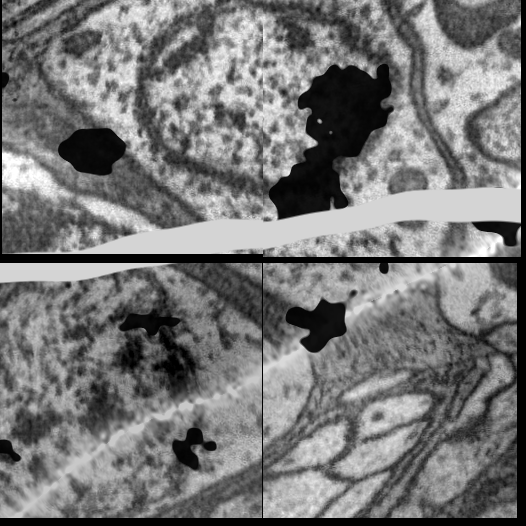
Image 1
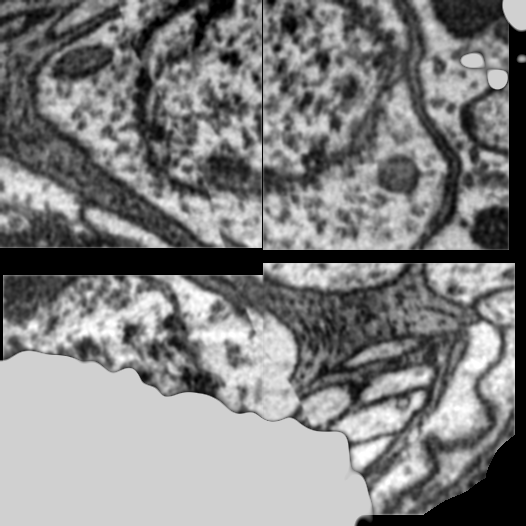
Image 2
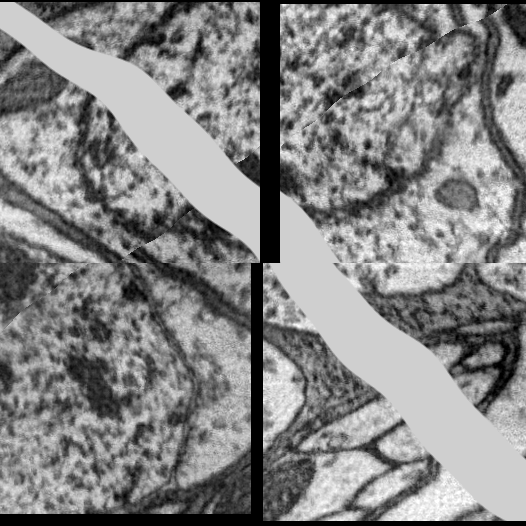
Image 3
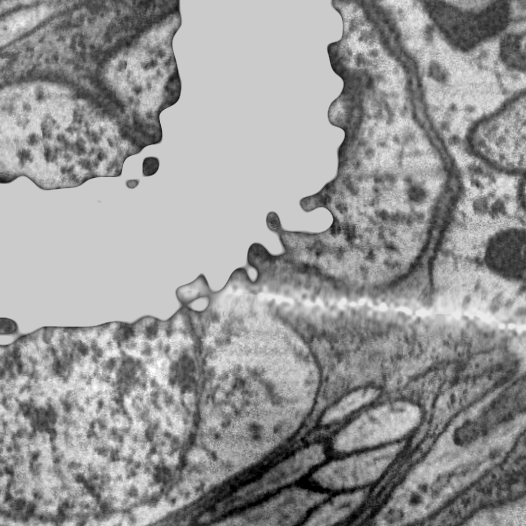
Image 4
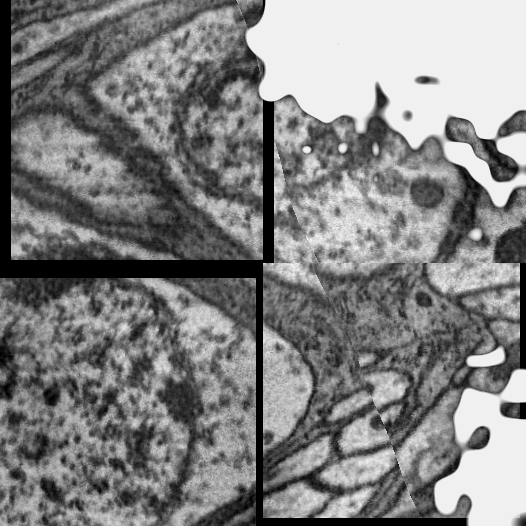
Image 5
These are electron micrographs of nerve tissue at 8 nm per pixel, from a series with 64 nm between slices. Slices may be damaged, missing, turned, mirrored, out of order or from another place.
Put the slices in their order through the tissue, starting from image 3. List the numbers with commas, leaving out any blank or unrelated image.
3, 2, 1, 5, 4

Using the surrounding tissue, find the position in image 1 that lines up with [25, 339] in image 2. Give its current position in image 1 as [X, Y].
[8, 321]

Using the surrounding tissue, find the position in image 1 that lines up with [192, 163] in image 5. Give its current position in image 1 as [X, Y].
[168, 128]

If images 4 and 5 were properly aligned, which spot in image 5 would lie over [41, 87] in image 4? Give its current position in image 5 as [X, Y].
[65, 101]

